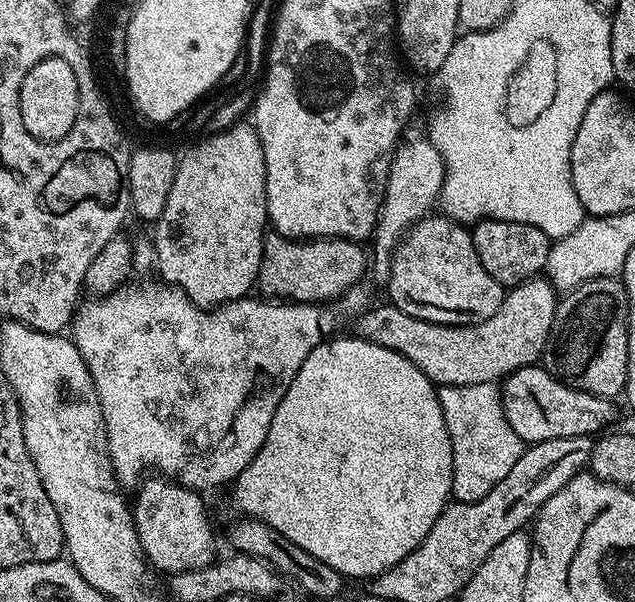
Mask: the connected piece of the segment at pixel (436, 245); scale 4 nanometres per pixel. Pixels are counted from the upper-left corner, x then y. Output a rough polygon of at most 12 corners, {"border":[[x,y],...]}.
{"border":[[414,223],[389,261],[388,302],[458,325],[505,300],[470,228]]}

